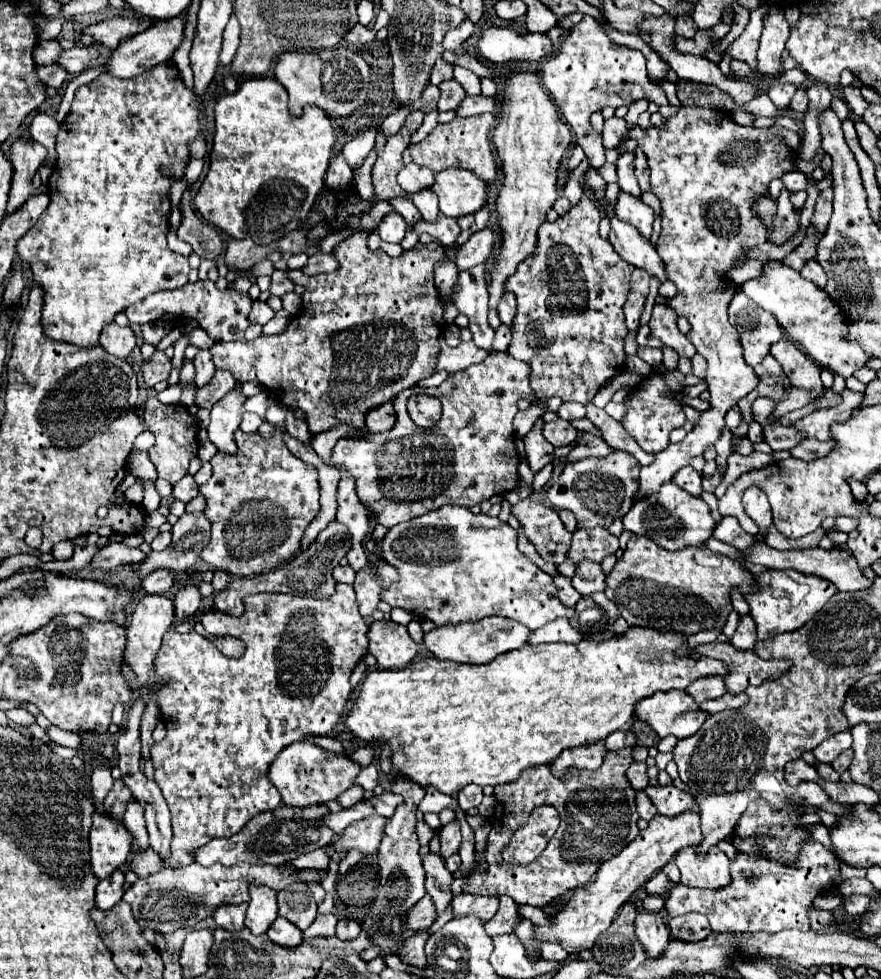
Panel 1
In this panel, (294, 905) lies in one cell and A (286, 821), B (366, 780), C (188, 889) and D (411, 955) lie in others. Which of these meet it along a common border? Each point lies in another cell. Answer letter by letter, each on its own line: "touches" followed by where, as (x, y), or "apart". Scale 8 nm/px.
A: apart
B: apart
C: touches (288, 887)
D: apart

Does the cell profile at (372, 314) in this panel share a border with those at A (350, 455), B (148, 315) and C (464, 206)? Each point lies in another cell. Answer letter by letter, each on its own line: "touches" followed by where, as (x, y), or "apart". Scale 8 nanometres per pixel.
A: touches (404, 389)
B: touches (230, 340)
C: apart

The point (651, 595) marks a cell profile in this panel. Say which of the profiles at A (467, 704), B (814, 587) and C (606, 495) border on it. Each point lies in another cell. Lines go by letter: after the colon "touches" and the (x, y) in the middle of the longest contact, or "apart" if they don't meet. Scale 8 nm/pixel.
A: touches (657, 629)
B: touches (756, 586)
C: apart

